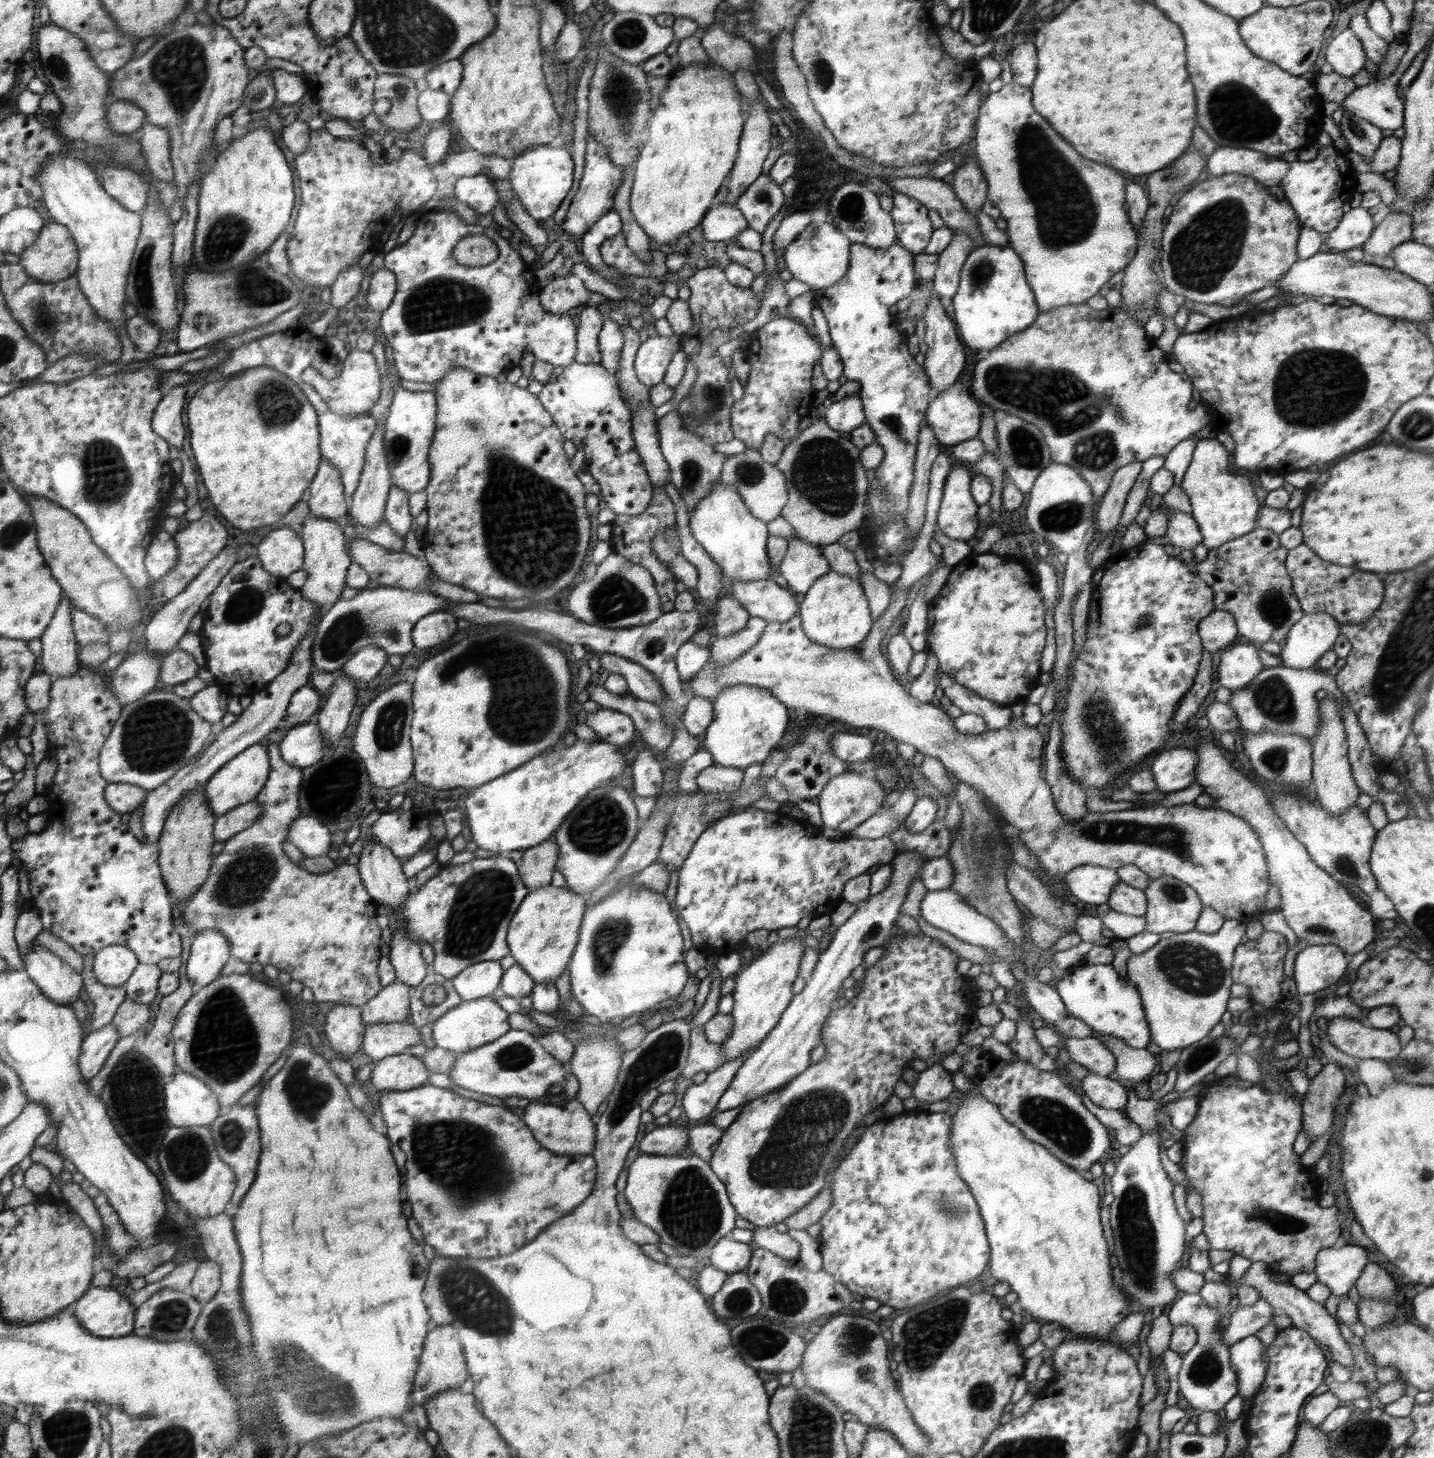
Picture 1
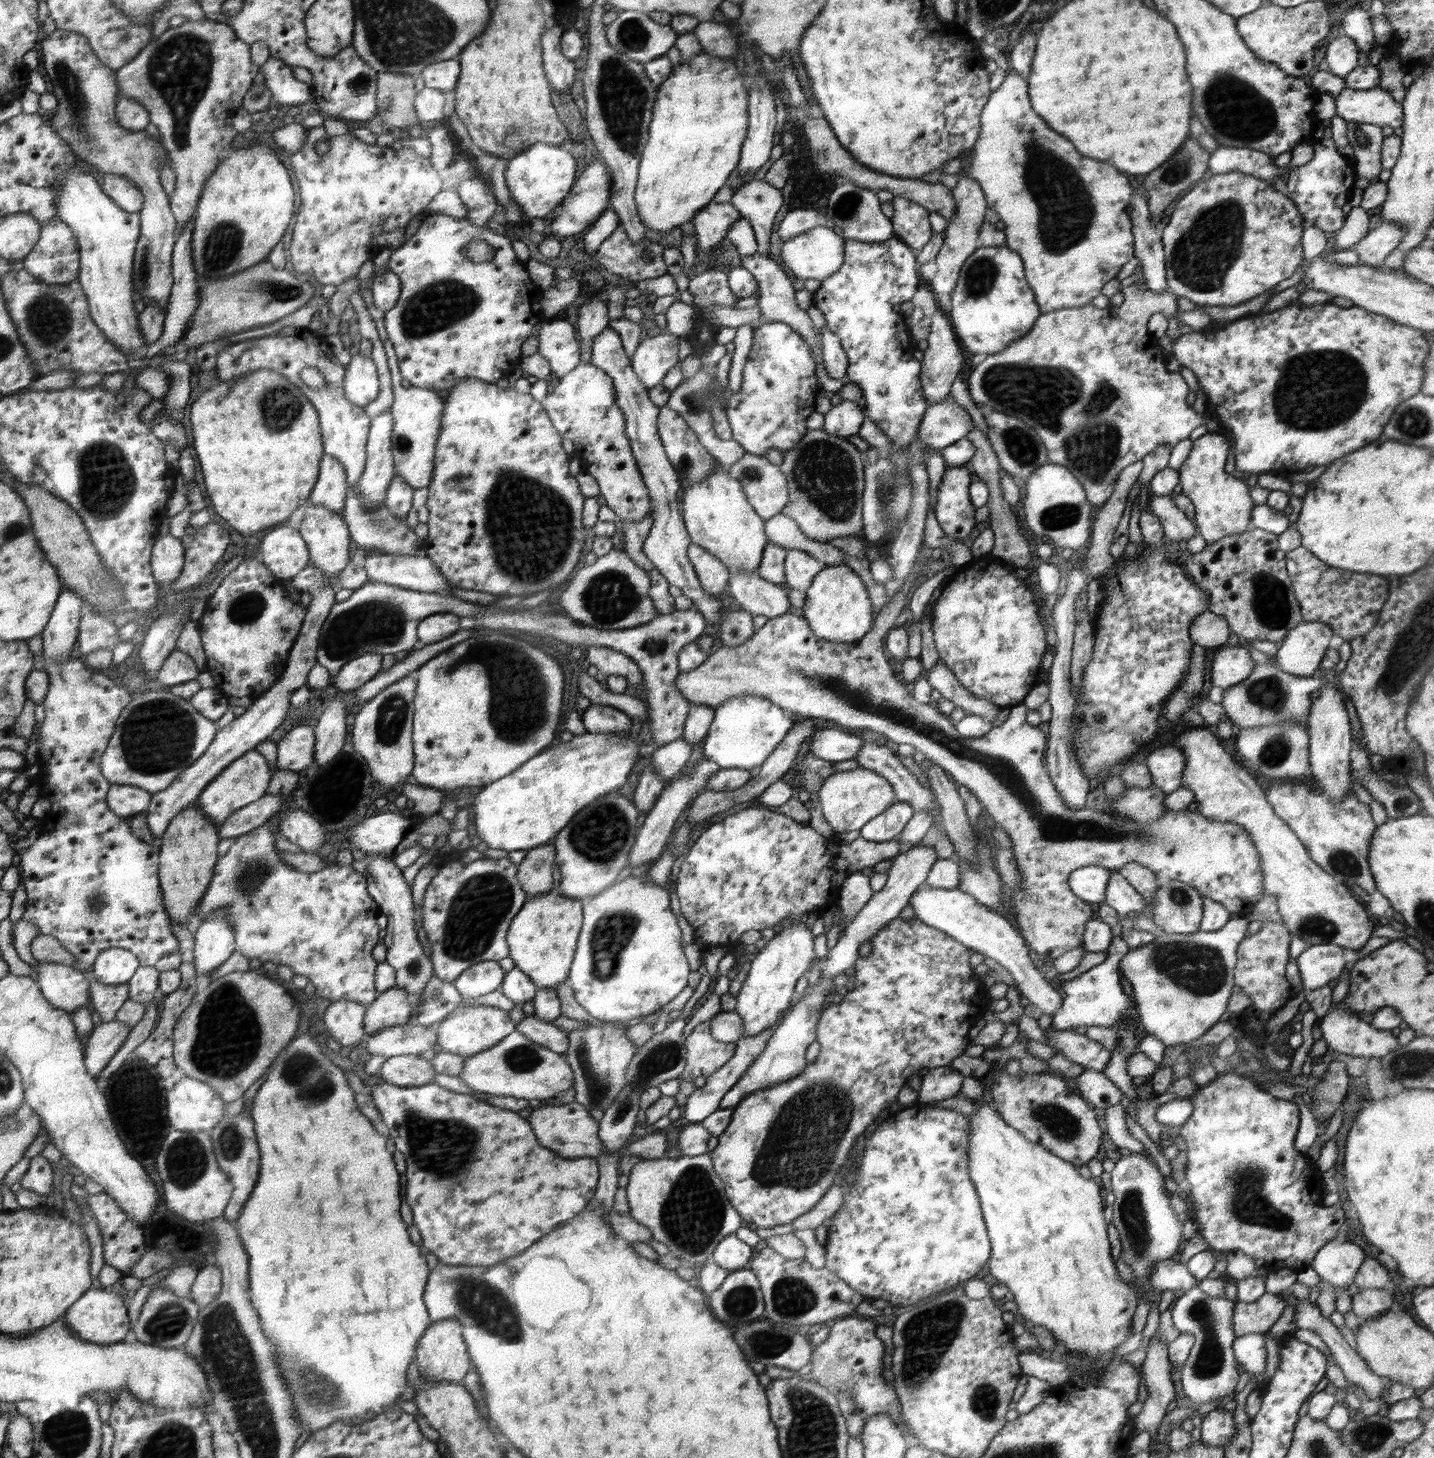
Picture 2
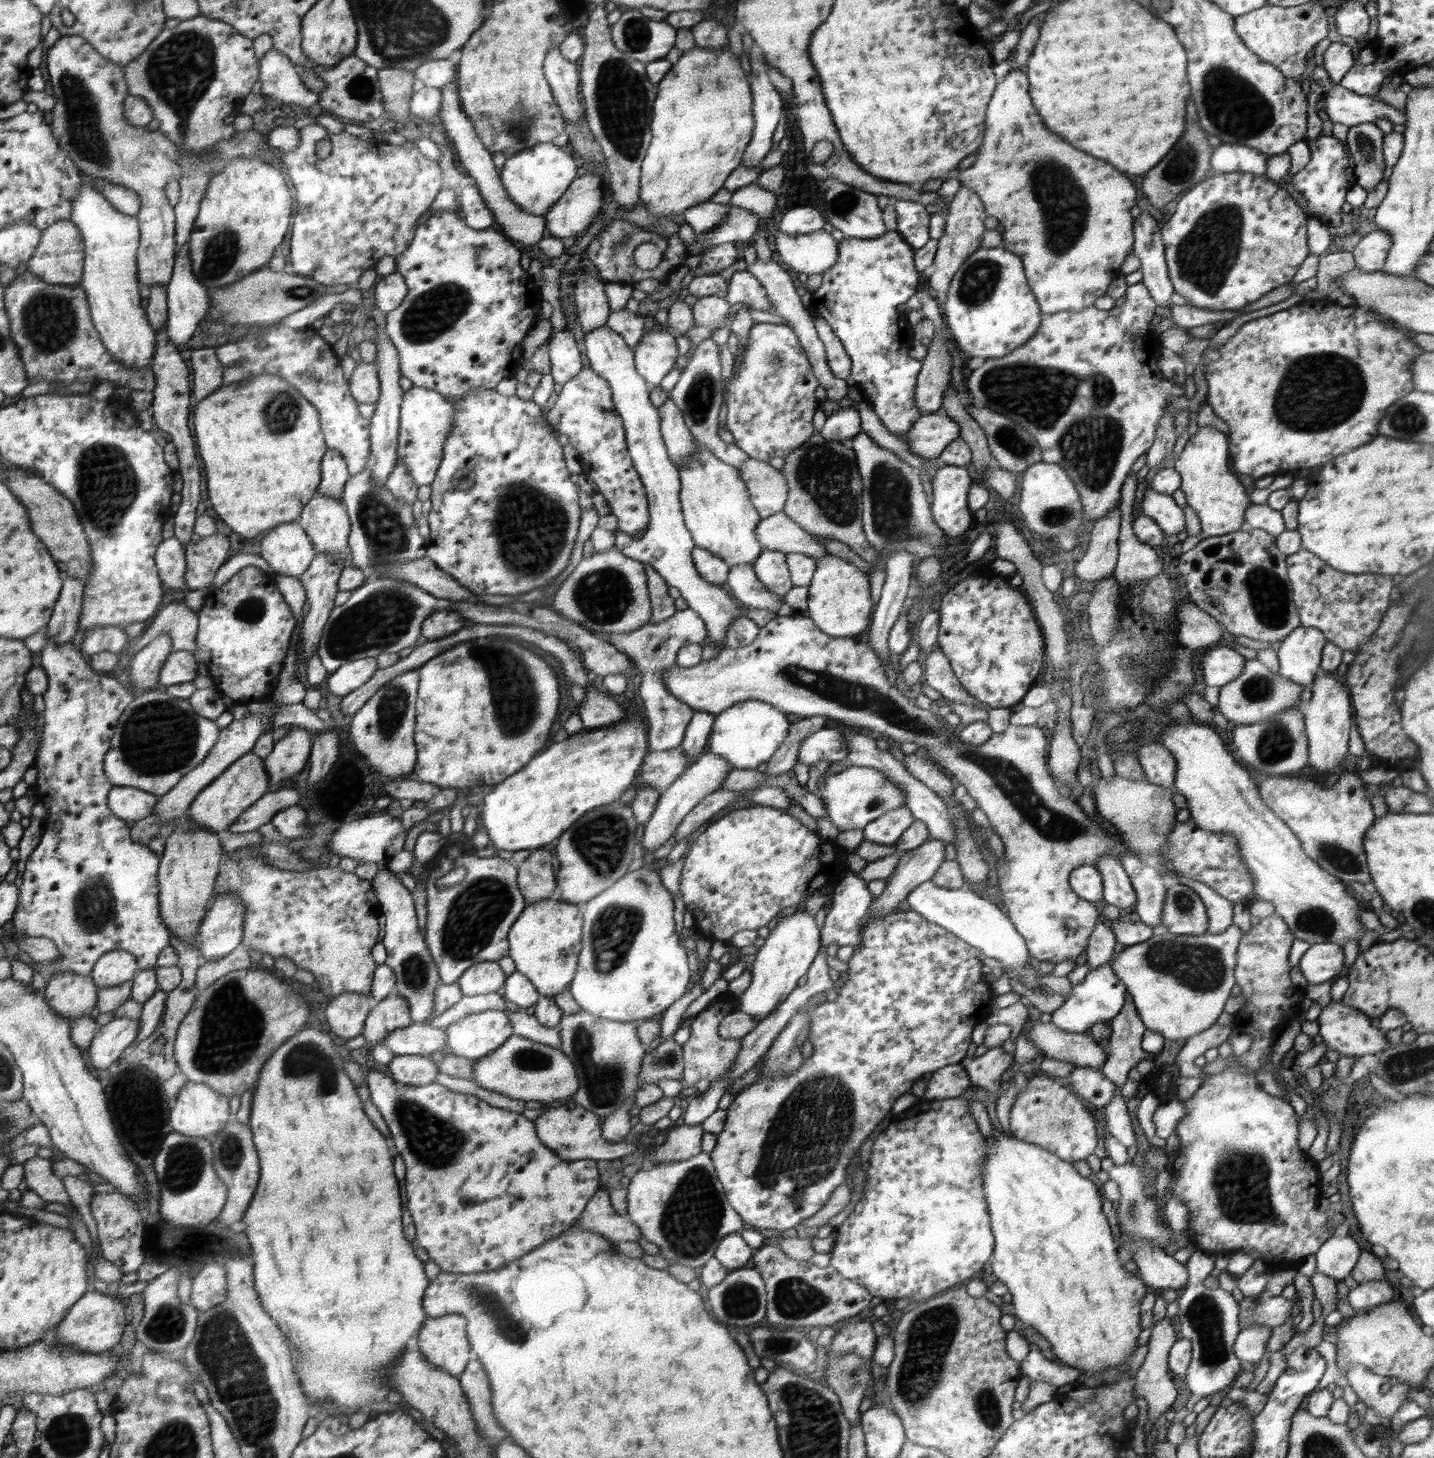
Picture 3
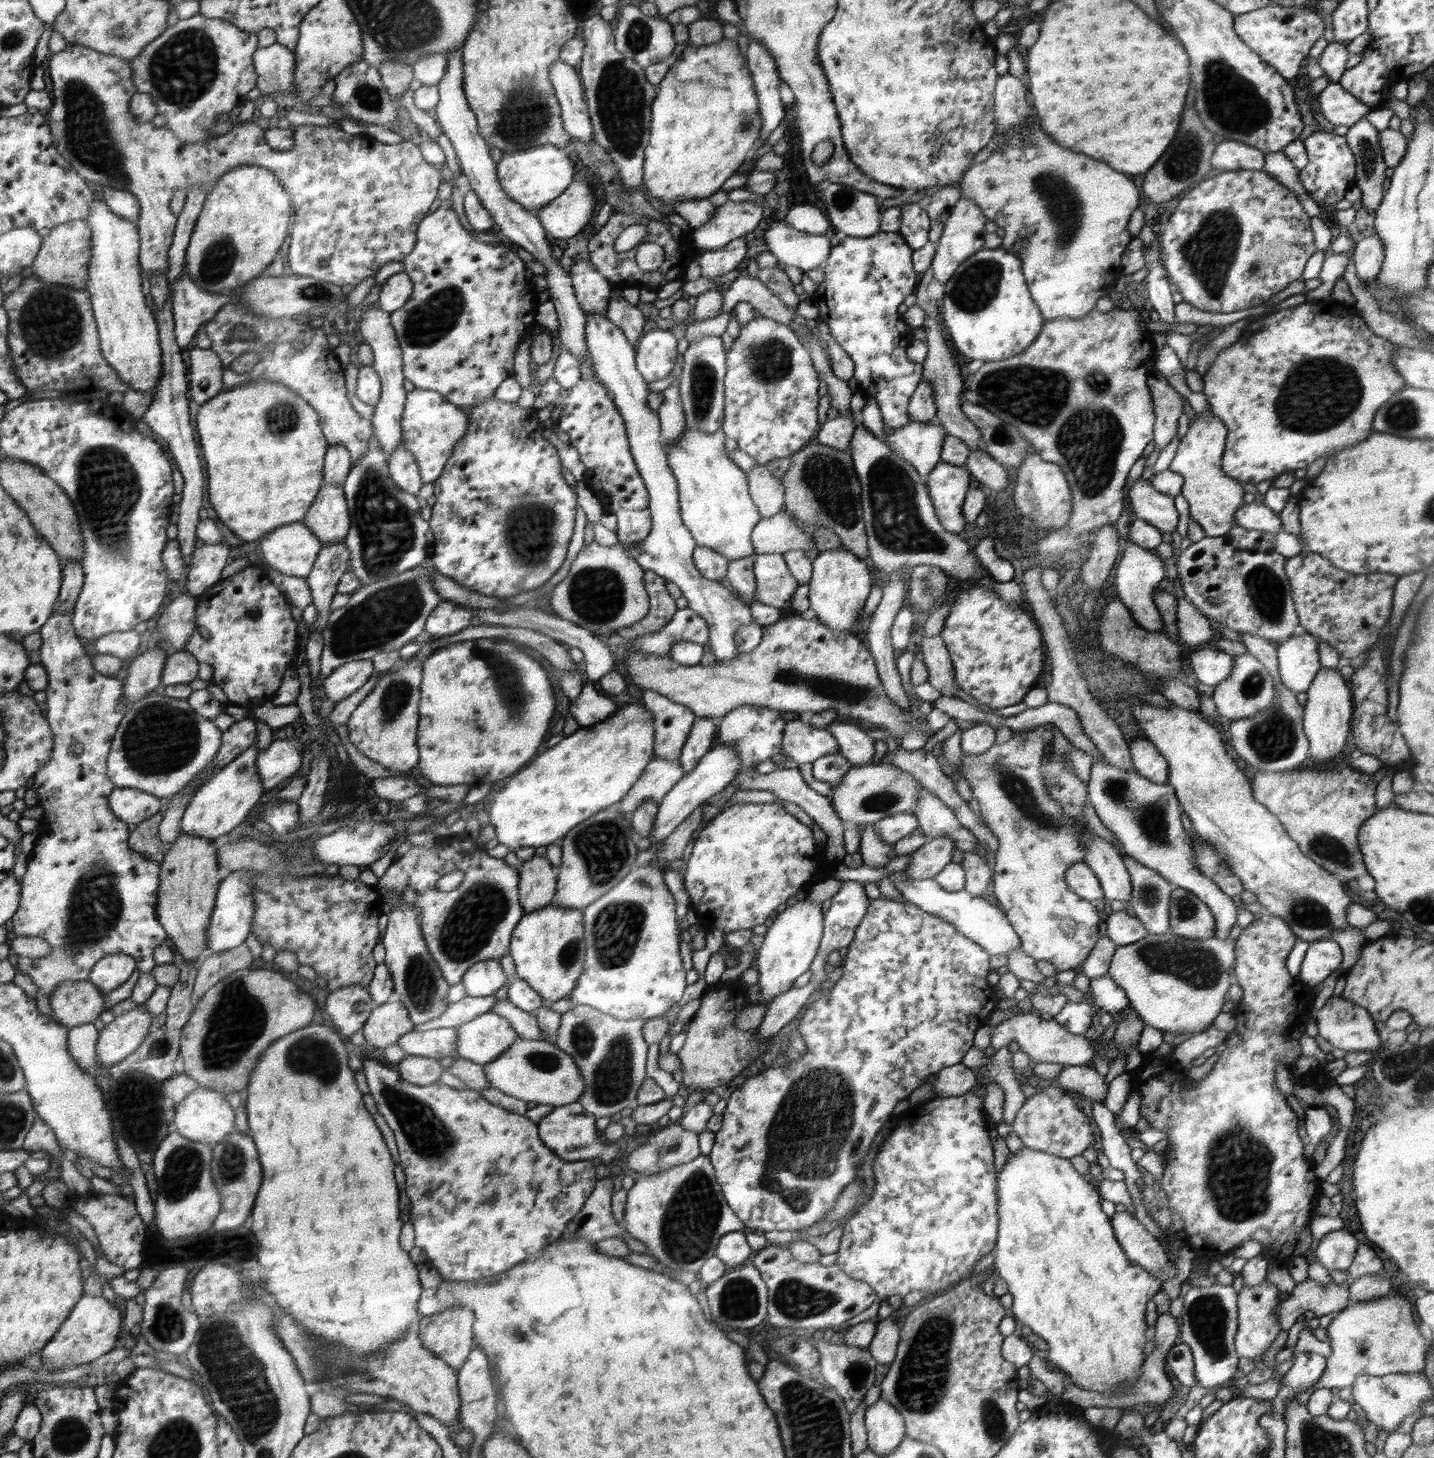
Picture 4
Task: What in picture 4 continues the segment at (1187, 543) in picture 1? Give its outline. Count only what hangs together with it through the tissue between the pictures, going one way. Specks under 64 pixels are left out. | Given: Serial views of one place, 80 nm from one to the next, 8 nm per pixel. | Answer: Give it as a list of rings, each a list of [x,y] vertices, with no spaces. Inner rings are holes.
[[[1140,477],[1131,484],[1127,496],[1129,507],[1136,519],[1151,523],[1166,537],[1176,531],[1179,520],[1173,498],[1158,492],[1150,481],[1142,480]]]

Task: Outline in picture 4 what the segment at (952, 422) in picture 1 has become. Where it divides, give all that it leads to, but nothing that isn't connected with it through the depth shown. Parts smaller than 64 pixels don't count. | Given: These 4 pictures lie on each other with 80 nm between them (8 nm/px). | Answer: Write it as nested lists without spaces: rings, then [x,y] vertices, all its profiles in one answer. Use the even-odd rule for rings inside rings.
[[[936,419],[931,422],[910,422],[902,429],[891,429],[887,432],[885,443],[893,451],[899,452],[918,471],[922,479],[926,479],[928,473],[941,462],[943,442],[948,436],[945,428]]]

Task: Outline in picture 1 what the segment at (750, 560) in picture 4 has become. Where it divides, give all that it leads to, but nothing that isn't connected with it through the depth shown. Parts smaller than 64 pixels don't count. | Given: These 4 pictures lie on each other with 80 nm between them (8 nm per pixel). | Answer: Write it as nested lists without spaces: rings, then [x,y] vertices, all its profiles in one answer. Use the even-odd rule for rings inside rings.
[[[773,579],[759,581],[732,580],[732,597],[742,604],[751,616],[767,619],[768,622],[786,622],[798,614],[796,599],[789,589],[778,586]]]

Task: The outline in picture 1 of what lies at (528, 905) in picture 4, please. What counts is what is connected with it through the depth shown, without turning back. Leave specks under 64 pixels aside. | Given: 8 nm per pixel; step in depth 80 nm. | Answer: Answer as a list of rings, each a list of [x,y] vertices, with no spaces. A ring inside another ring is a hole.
[[[555,839],[525,849],[520,860],[519,874],[529,890],[538,890],[551,884],[558,855]]]

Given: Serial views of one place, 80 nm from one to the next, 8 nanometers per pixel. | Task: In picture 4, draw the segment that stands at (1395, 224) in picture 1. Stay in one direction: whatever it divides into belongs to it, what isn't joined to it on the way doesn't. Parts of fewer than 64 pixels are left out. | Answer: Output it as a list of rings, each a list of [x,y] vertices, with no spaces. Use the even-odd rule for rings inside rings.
[[[1372,235],[1355,243],[1354,266],[1358,278],[1372,282],[1379,275],[1384,260],[1384,245],[1380,237]]]

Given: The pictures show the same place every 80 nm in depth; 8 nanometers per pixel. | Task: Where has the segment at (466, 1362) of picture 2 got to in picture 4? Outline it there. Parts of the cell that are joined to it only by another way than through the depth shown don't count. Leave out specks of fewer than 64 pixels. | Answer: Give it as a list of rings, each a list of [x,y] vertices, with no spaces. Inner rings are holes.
[[[455,1306],[431,1314],[418,1322],[423,1345],[459,1370],[472,1350],[476,1314],[470,1307]]]

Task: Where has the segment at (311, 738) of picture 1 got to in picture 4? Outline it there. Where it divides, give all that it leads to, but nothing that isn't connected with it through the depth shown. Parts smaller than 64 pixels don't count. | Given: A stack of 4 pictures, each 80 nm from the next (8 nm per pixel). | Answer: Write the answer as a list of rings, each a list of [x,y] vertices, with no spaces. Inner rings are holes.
[[[299,739],[272,741],[272,744],[268,748],[259,751],[258,754],[258,773],[262,779],[263,789],[265,791],[280,784],[284,778],[294,776],[300,769],[300,766],[302,766],[302,743],[300,743]]]

